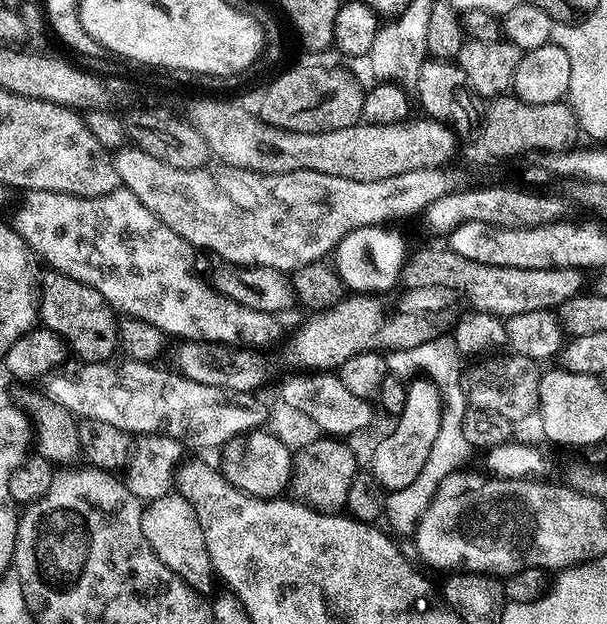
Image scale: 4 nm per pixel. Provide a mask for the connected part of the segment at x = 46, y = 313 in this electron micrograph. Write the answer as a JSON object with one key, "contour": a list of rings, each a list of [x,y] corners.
{"contour":[[[50,269],[40,279],[40,323],[47,331],[55,331],[69,348],[86,363],[104,363],[115,358],[114,350],[119,350],[118,325],[120,319],[108,300],[96,289],[84,285],[67,275],[60,275]]]}

